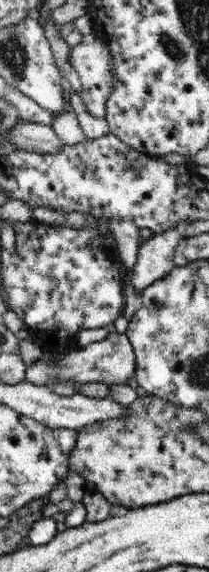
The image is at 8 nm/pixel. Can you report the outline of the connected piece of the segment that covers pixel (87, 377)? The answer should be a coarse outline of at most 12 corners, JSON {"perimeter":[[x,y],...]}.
{"perimeter":[[126,334],[78,350],[58,349],[54,365],[38,360],[25,380],[126,383],[136,357]]}

